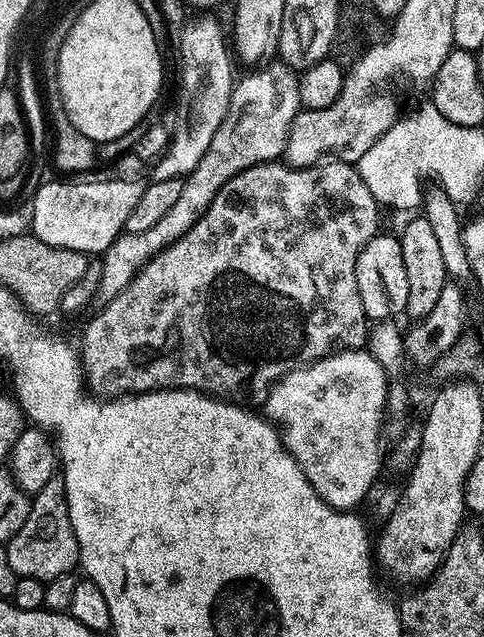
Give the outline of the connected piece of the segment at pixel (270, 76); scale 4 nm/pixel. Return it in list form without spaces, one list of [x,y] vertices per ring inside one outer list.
[[[273,62],[258,67],[250,76],[245,76],[233,85],[231,102],[207,154],[199,158],[199,166],[184,177],[185,185],[175,206],[151,226],[151,230],[125,232],[100,257],[103,262],[103,278],[99,278],[99,290],[96,299],[102,305],[110,304],[126,286],[137,277],[142,266],[167,246],[174,244],[187,230],[199,222],[199,218],[215,202],[215,194],[243,170],[256,164],[268,164],[276,161],[284,153],[285,142],[291,122],[302,111],[299,102],[298,73],[283,63]]]

